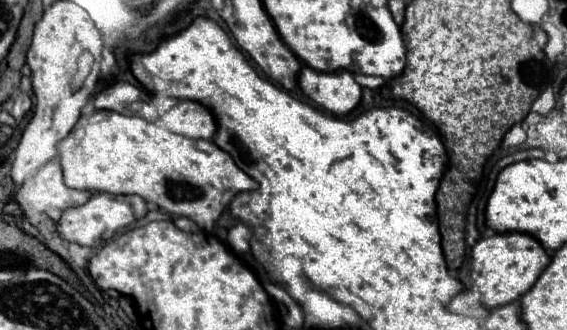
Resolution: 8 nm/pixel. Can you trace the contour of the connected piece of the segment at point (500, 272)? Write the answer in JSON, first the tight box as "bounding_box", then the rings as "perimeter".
{"bounding_box":[471,233,547,309],"perimeter":[[[497,233],[479,239],[471,249],[471,279],[481,293],[481,305],[489,309],[513,303],[525,295],[547,265],[547,251],[527,233]]]}

